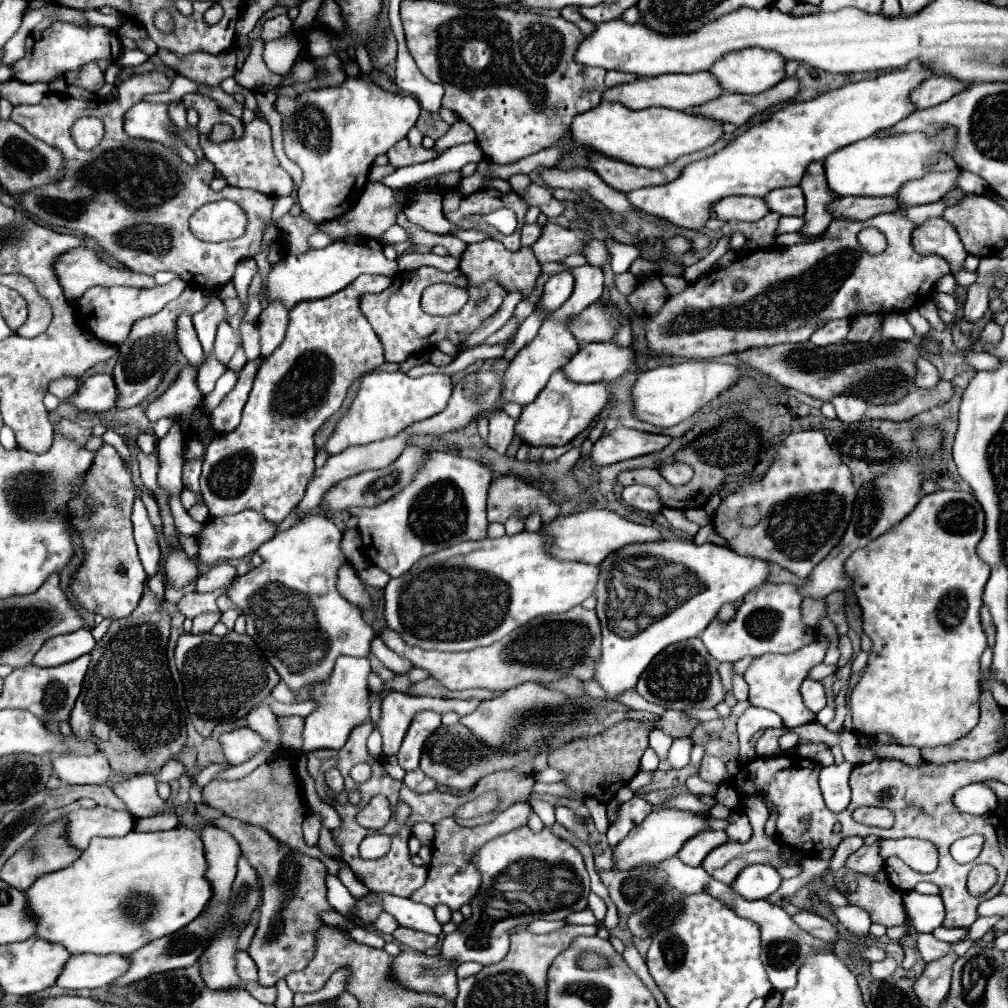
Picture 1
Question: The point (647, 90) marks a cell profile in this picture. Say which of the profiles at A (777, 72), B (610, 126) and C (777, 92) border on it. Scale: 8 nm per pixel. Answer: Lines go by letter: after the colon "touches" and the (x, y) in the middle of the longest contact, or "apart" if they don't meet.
A: touches (717, 78)
B: touches (645, 107)
C: touches (708, 101)

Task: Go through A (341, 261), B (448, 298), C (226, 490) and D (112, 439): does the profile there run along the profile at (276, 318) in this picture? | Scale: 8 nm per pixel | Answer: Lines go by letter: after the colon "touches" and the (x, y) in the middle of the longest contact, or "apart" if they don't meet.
A: touches (280, 302)
B: apart
C: touches (284, 335)
D: apart

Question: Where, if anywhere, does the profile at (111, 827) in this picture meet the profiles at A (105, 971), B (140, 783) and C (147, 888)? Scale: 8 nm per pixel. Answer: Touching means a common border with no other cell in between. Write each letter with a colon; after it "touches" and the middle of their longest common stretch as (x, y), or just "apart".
A: apart
B: touches (130, 813)
C: touches (106, 836)

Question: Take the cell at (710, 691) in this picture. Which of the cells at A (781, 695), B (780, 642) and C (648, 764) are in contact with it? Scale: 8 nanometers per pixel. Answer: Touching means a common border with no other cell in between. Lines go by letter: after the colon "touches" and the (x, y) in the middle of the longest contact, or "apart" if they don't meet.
A: apart
B: touches (708, 651)
C: apart

